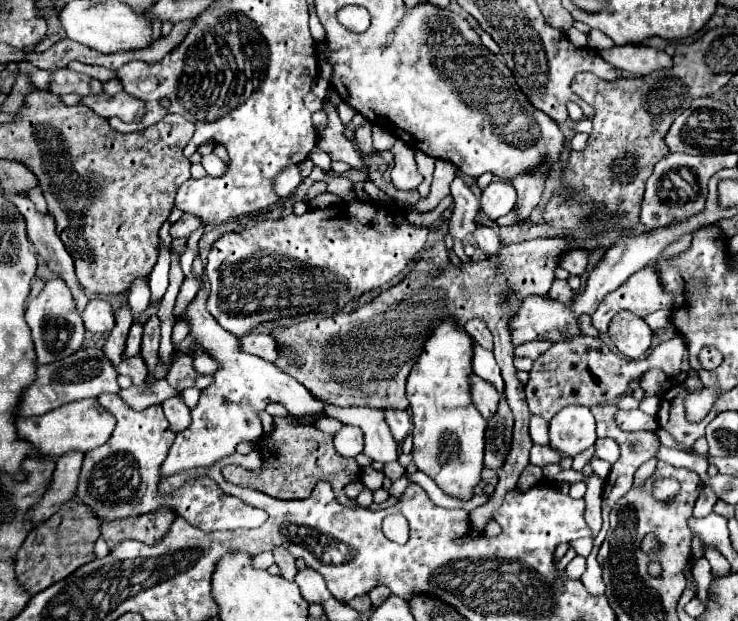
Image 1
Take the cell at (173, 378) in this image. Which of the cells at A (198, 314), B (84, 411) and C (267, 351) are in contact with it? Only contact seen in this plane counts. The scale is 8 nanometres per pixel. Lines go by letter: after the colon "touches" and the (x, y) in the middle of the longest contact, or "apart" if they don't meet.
A: touches (209, 384)
B: apart
C: apart

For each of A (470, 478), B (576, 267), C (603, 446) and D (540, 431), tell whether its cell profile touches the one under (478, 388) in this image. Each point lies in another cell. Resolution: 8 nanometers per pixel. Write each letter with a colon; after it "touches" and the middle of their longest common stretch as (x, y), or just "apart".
A: touches (472, 400)
B: apart
C: apart
D: apart

